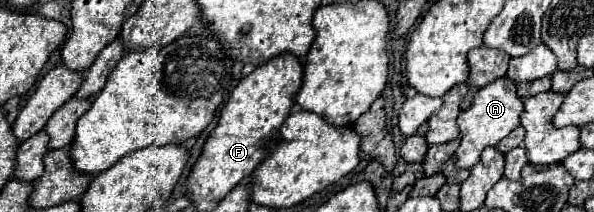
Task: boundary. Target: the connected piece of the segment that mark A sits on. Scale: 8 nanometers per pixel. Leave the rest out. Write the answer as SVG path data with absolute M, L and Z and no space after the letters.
M502 77L478 91L474 95L472 105L466 111L460 111L456 123L462 133L460 147L456 149L456 167L460 169L472 169L474 163L480 161L480 153L486 147L494 147L500 139L504 139L510 131L514 131L520 125L520 113L522 113L522 99L516 97L516 85Z

